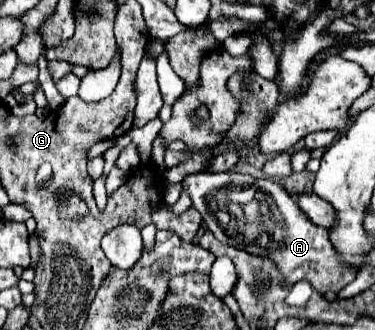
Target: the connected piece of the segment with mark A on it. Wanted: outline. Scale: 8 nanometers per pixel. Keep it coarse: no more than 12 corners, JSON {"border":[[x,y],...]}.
{"border":[[199,172],[181,186],[219,242],[319,294],[355,278],[281,184]]}

